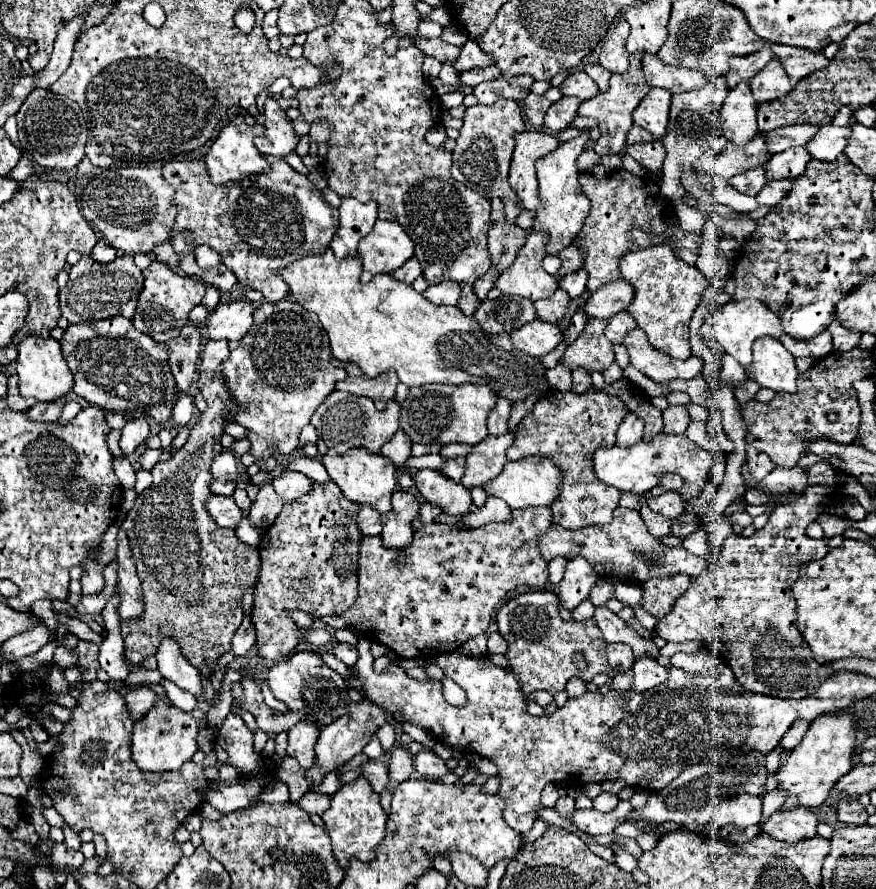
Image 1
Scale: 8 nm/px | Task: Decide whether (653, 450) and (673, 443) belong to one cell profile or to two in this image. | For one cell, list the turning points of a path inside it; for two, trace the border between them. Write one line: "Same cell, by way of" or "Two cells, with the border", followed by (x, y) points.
Same cell, by way of (663, 448)

